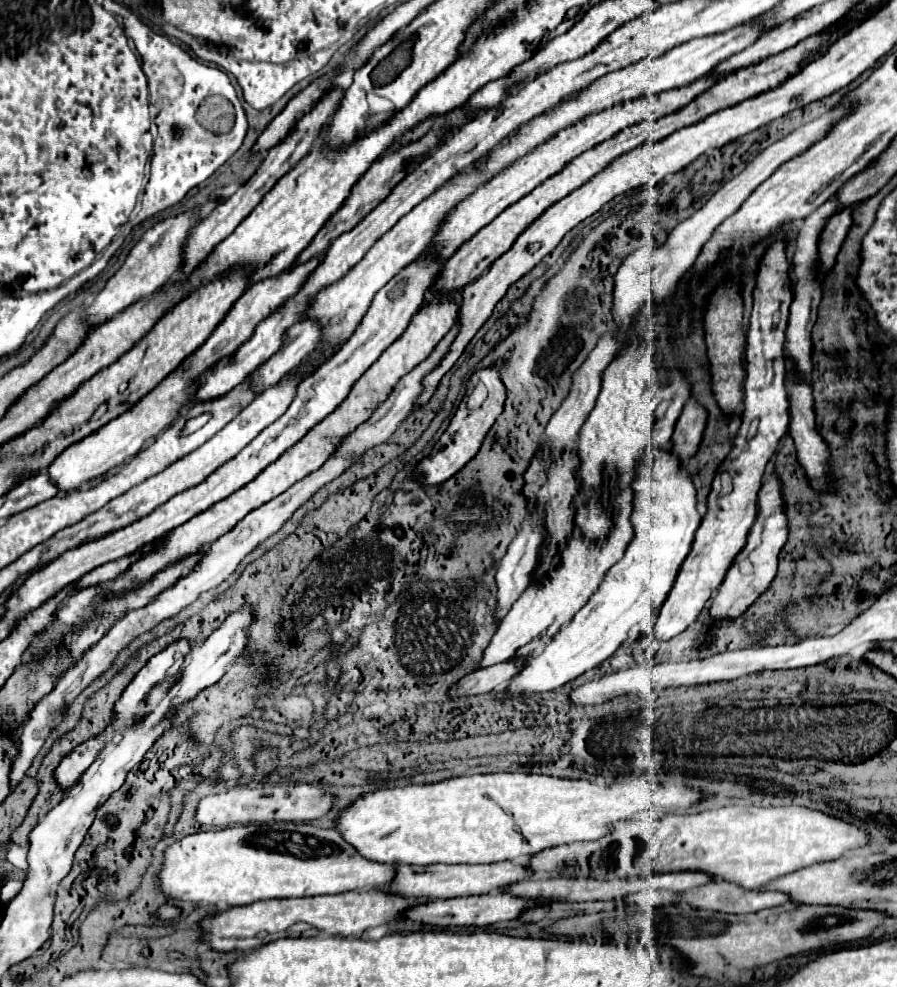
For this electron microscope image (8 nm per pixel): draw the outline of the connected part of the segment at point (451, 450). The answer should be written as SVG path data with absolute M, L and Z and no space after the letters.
M487 367L487 369L481 369L479 373L475 373L469 381L469 389L473 389L477 383L483 383L489 391L485 403L479 407L479 409L473 409L469 411L465 407L465 401L459 405L459 409L455 411L455 415L451 417L451 423L447 427L447 431L441 435L439 443L433 447L431 455L425 457L417 469L421 469L421 473L425 473L425 481L433 481L433 483L443 483L447 481L449 477L453 477L461 467L465 467L477 453L477 449L481 447L481 441L485 439L487 431L491 429L491 425L495 423L497 415L501 413L503 409L503 401L505 401L505 387L499 379L499 373L497 373L497 367Z

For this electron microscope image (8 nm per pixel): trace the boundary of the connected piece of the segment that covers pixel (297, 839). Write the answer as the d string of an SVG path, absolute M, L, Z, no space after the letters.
M259 823L201 831L175 841L163 851L163 855L163 865L157 875L159 891L169 899L211 905L217 905L219 901L227 905L249 905L253 901L273 897L313 897L375 889L389 885L395 873L395 865L377 865L375 861L361 857L335 829L321 829L301 823Z

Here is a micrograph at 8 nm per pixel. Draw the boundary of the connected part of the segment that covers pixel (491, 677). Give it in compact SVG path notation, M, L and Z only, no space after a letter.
M527 655L527 657L515 657L515 659L509 659L509 661L491 665L491 667L477 669L477 671L465 675L459 681L459 685L455 685L451 689L451 695L453 697L457 697L457 695L479 695L479 693L489 693L491 689L503 687L503 685L507 685L523 669L523 665L529 659L531 659L531 655Z

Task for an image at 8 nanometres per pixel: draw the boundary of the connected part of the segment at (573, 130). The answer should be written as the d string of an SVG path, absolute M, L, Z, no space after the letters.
M697 79L687 87L671 89L669 93L661 93L661 97L641 97L641 101L627 101L625 105L617 105L617 109L607 109L605 113L593 113L593 117L585 117L585 121L571 125L569 129L565 129L565 133L557 133L557 137L553 137L553 141L545 141L545 145L541 145L541 149L537 149L537 153L529 153L529 157L525 157L525 161L517 161L517 165L513 165L513 169L507 169L505 173L499 173L497 177L493 177L493 181L489 185L483 185L481 189L477 189L477 193L473 193L473 197L467 197L445 219L445 225L441 225L441 229L433 241L445 241L445 245L449 245L449 249L445 249L445 251L453 253L453 245L457 245L457 249L459 249L481 227L491 223L503 209L507 209L509 205L513 205L515 201L519 201L521 197L531 193L537 185L541 185L551 175L559 173L569 161L573 161L587 149L593 149L595 145L603 143L605 139L611 139L621 129L625 129L633 123L639 123L643 119L659 119L663 115L679 111L681 107L685 107L691 99L701 95L713 83L715 81Z

